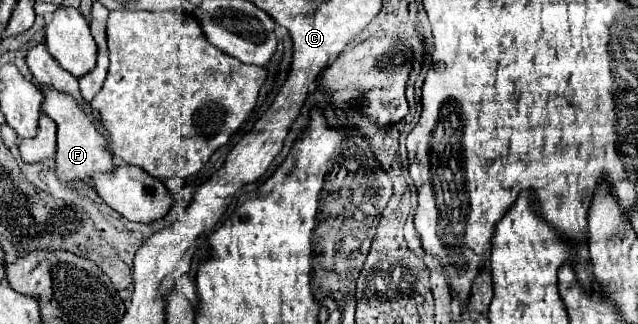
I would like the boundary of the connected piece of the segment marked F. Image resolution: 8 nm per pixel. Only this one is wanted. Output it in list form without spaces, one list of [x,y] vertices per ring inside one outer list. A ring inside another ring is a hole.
[[[51,85],[41,87],[43,103],[41,111],[47,113],[57,125],[57,175],[61,181],[85,181],[95,171],[111,171],[111,153],[105,135],[97,129],[93,119],[69,97],[69,93],[59,93]]]

